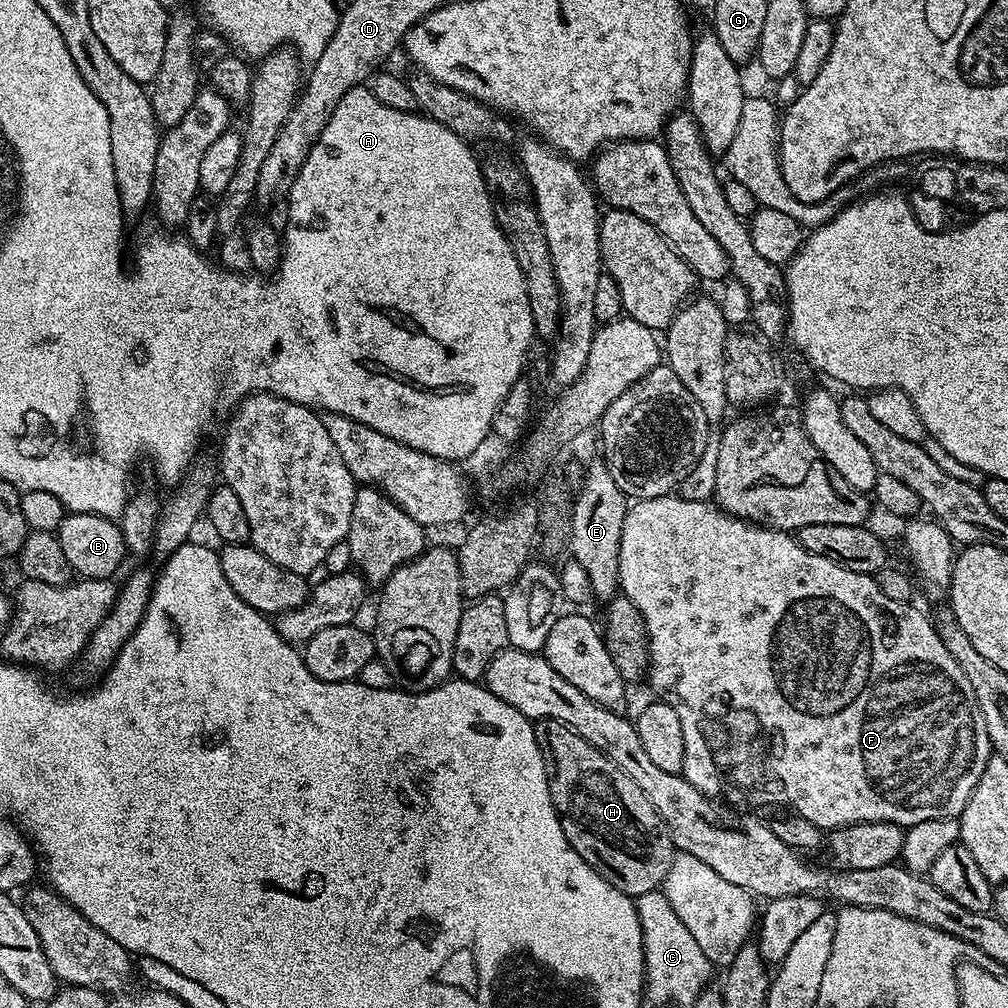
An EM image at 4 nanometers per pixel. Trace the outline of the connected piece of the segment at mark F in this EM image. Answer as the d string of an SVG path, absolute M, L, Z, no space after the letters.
M678 494L659 496L653 500L637 500L629 507L626 522L622 522L619 570L620 592L626 598L630 598L630 602L634 602L634 606L638 606L638 610L642 610L642 618L646 618L651 656L650 681L652 680L652 688L660 695L657 697L663 703L674 706L678 718L682 718L682 734L686 738L686 758L684 759L682 774L698 791L712 799L720 799L732 806L740 806L736 804L742 803L746 806L758 806L769 800L769 784L776 781L784 787L784 792L788 795L789 802L792 803L791 811L823 830L847 828L849 824L899 824L901 826L911 826L916 823L926 822L928 819L956 818L964 811L966 802L970 802L970 794L974 794L974 786L978 786L978 778L982 778L982 770L986 770L986 762L994 754L992 743L988 737L986 722L982 718L982 710L978 710L974 690L970 690L970 682L966 682L966 674L962 674L962 666L958 666L958 662L954 662L954 654L950 654L950 650L946 650L942 638L936 632L935 623L931 619L928 621L916 609L917 605L915 603L893 602L892 599L886 598L886 594L882 594L882 590L878 590L873 577L858 574L854 570L846 570L846 566L842 566L822 554L814 554L810 550L806 550L795 535L741 520L740 517L730 515L723 508L707 500L687 500Z

